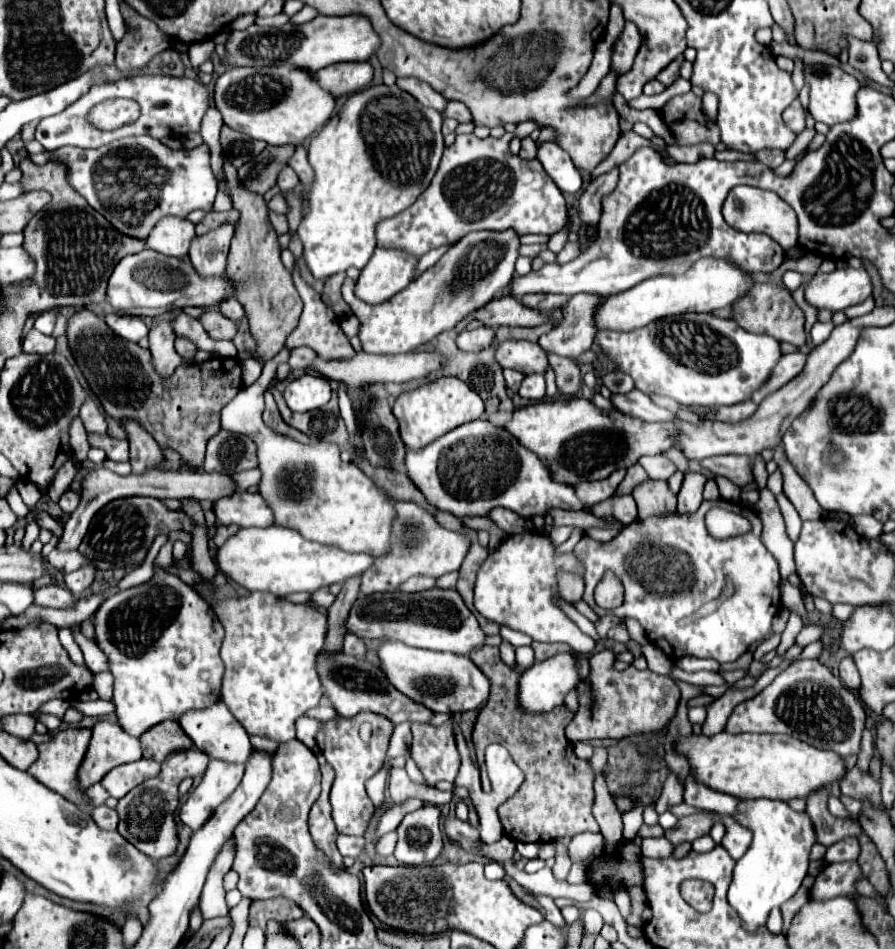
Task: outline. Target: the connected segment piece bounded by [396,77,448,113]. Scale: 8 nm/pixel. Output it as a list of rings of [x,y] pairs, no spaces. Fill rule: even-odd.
[[[400,77],[400,79],[396,79],[396,85],[400,87],[400,89],[404,89],[404,91],[408,91],[410,95],[414,95],[422,105],[426,105],[426,107],[434,107],[436,111],[444,111],[444,107],[446,107],[446,99],[440,95],[440,93],[436,93],[430,85],[426,85],[424,81],[416,81],[414,77]]]

